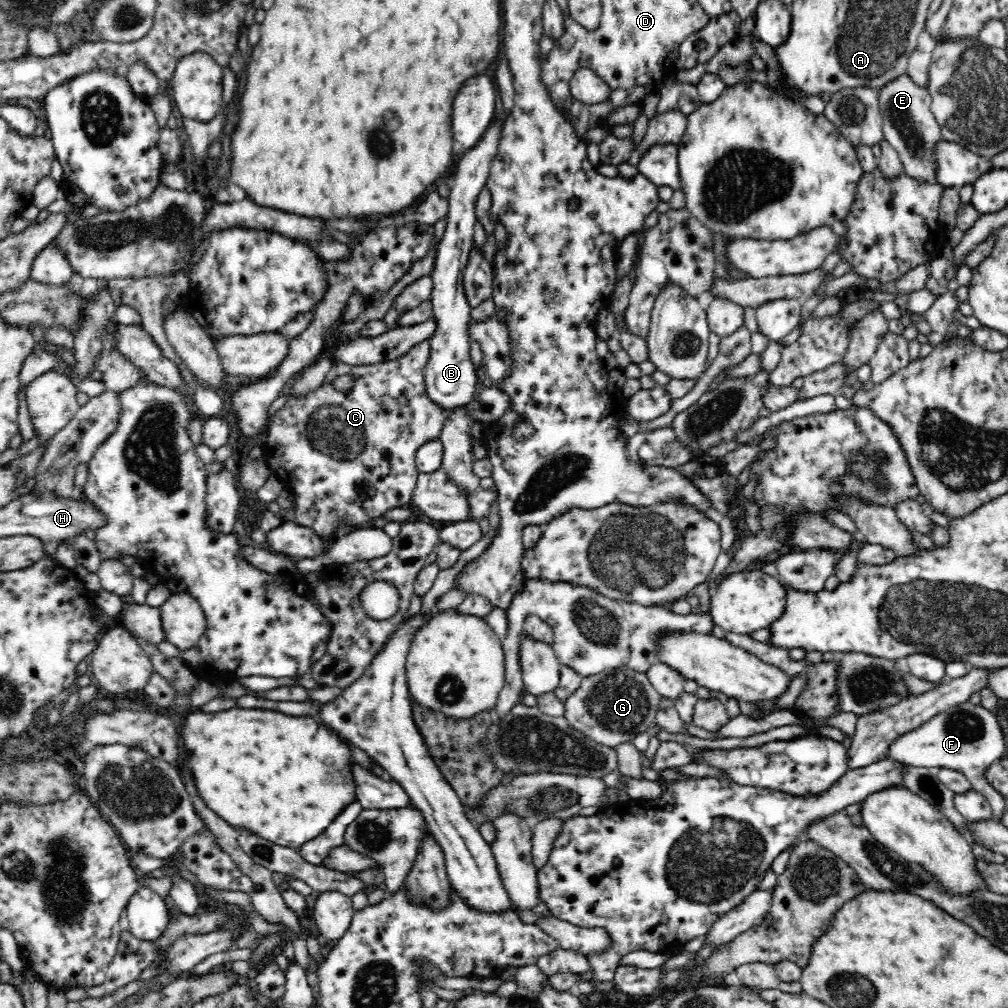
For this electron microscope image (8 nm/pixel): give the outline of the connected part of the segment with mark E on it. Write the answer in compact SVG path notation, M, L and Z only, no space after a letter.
M902 74L890 80L886 86L879 88L877 97L882 115L882 135L896 149L903 164L903 170L911 178L936 182L933 150L942 139L940 126L936 123L935 114L931 111L932 94L919 86L908 74Z

